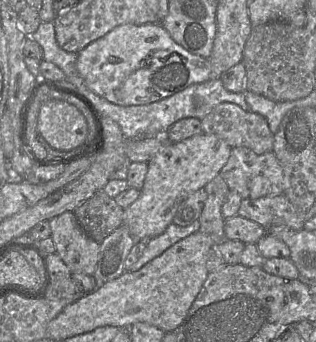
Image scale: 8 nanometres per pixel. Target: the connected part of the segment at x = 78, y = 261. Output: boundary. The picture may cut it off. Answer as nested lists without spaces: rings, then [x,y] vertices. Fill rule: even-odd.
[[[71,211],[50,219],[49,225],[56,253],[71,273],[92,276],[98,262],[100,243],[83,230]]]

